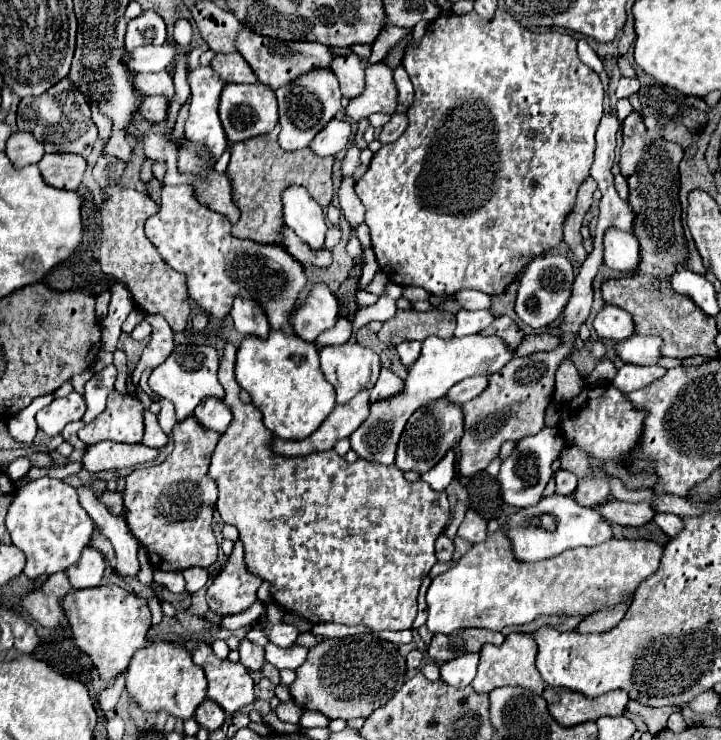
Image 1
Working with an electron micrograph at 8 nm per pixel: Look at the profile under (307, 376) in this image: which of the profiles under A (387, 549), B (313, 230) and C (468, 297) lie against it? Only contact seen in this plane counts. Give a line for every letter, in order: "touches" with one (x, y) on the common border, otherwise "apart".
A: touches (262, 418)
B: apart
C: apart

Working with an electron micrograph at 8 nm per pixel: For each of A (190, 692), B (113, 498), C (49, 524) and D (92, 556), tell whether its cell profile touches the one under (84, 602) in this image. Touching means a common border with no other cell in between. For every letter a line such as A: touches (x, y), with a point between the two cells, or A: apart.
A: touches (133, 654)
B: apart
C: apart
D: touches (87, 587)

